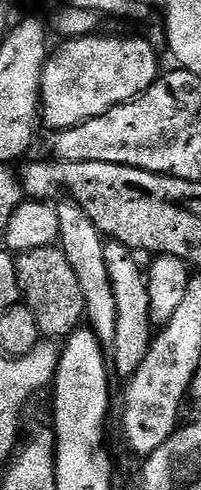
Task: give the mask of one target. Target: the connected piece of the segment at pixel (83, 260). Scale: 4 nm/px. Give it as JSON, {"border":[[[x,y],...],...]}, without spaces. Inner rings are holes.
{"border":[[[69,197],[62,200],[59,200],[55,206],[60,228],[58,247],[64,251],[65,258],[76,274],[76,279],[82,284],[88,325],[102,325],[102,321],[110,321],[106,313],[110,313],[110,309],[116,309],[110,276],[104,263],[104,238],[102,232],[88,219],[88,215],[84,215],[79,204]]]}

